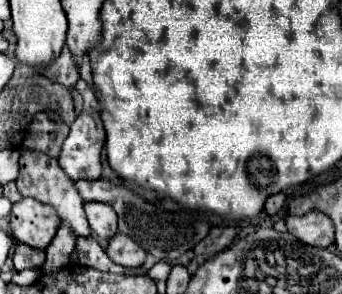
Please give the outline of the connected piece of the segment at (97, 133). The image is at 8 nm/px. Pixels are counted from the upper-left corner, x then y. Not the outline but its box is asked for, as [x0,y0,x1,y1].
[59,80,105,180]

